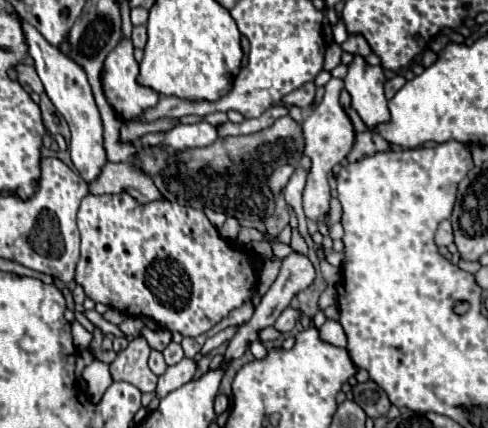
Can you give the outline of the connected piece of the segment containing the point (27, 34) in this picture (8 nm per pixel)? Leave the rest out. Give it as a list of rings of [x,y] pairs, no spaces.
[[[19,18],[19,22],[21,22],[27,54],[29,54],[29,58],[33,58],[33,66],[35,66],[41,82],[43,82],[43,88],[45,88],[49,100],[53,102],[53,106],[57,108],[57,112],[69,124],[69,130],[71,130],[71,144],[69,144],[71,160],[73,160],[75,168],[79,170],[79,174],[83,176],[83,180],[91,182],[93,178],[97,178],[97,174],[99,174],[101,166],[107,162],[107,158],[105,158],[105,150],[103,150],[101,116],[99,116],[99,110],[95,106],[91,86],[85,78],[85,72],[81,70],[81,66],[71,62],[57,46],[51,46],[39,34],[39,30],[35,26],[27,24],[27,20],[23,20],[23,18]]]

